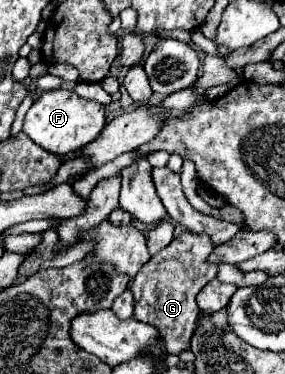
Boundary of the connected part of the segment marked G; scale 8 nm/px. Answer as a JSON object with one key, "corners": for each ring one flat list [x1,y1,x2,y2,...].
{"corners":[[181,231,163,251,151,257,135,275,129,291,135,297,135,319,151,323,159,329,165,341,165,351,179,355,189,347,189,339,195,331,195,321,199,307,195,303,197,293,217,275,217,265,207,263,213,243,207,235,195,235,191,231]]}

